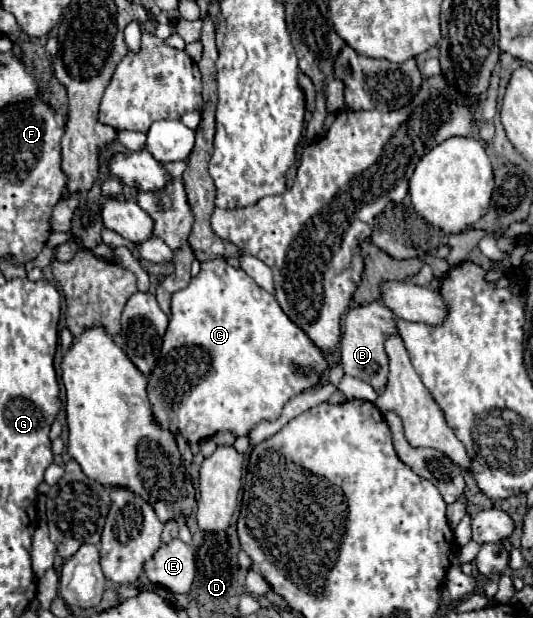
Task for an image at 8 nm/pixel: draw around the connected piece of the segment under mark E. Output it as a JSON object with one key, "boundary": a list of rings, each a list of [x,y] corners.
{"boundary":[[[178,537],[172,539],[170,543],[160,543],[158,551],[144,563],[144,575],[156,583],[162,585],[174,593],[188,593],[196,575],[196,561],[194,561],[194,551],[190,545],[182,543]]]}

